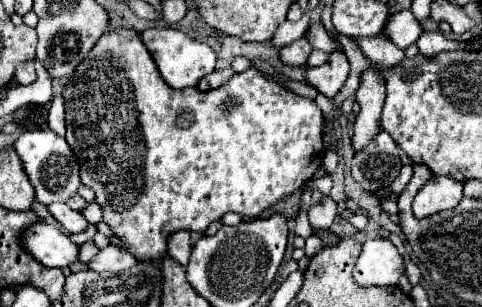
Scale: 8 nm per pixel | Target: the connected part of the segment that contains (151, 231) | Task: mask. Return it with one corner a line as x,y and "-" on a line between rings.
132,29
108,31
106,35
102,35
98,45
94,45
88,59
84,59
84,63
76,69
76,75
70,79
68,87
64,89
64,99
66,99
66,129
68,129
66,141
72,147
74,155
78,157
82,183
96,193
96,203
104,209
104,221
110,227
114,227
116,237
124,241
124,249
128,249
140,261
162,257
166,253
166,237
174,231
187,230
204,233
212,221
220,219
228,211
236,211
244,217
258,217
264,209
276,205
284,197
298,191
304,183
308,183
318,171
318,167
322,165
324,151
326,151
324,133
322,133
324,115
314,103
314,99
300,97
280,87
276,81
268,79
256,67
250,67
244,73
234,73
224,85
220,85
220,89
198,91
196,87
188,87
184,91
176,91
162,81
148,49
144,47
140,39
140,33

